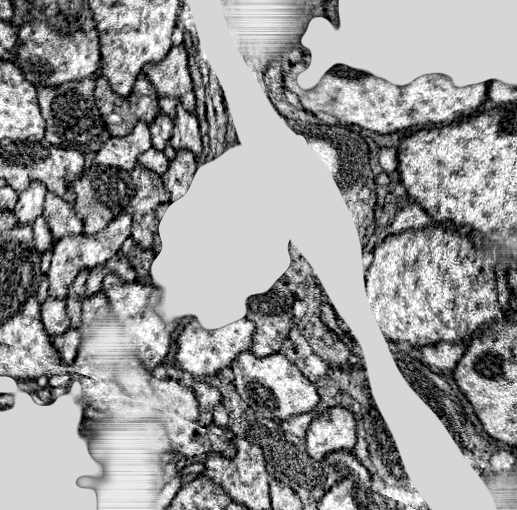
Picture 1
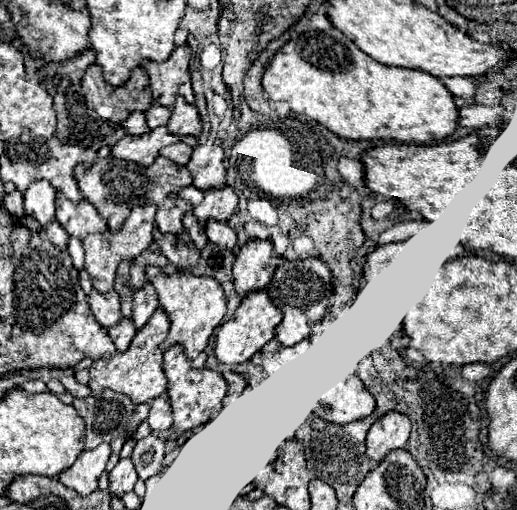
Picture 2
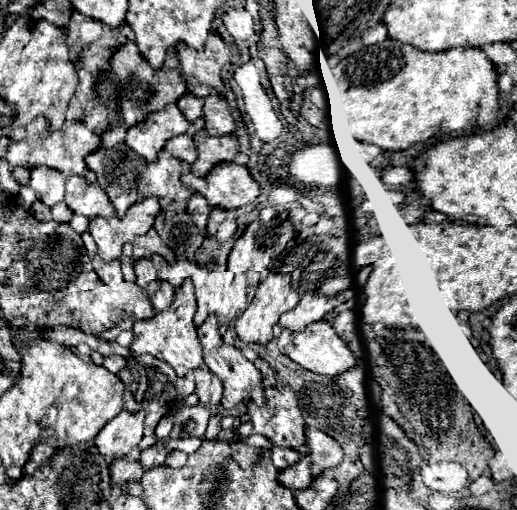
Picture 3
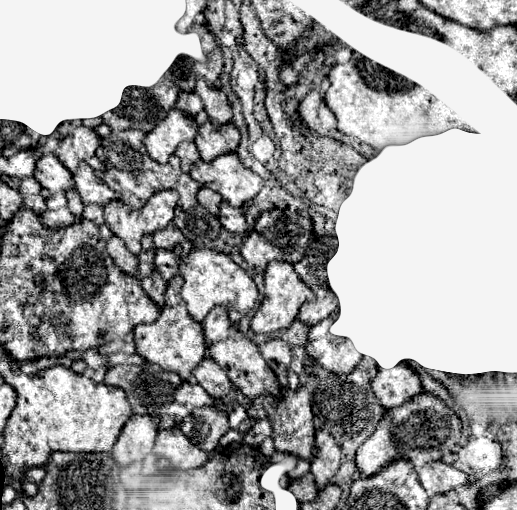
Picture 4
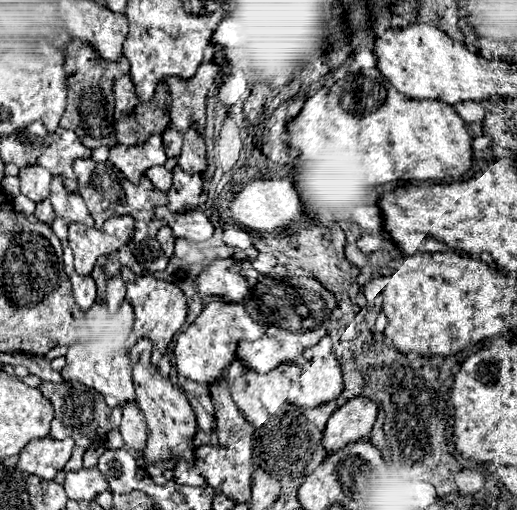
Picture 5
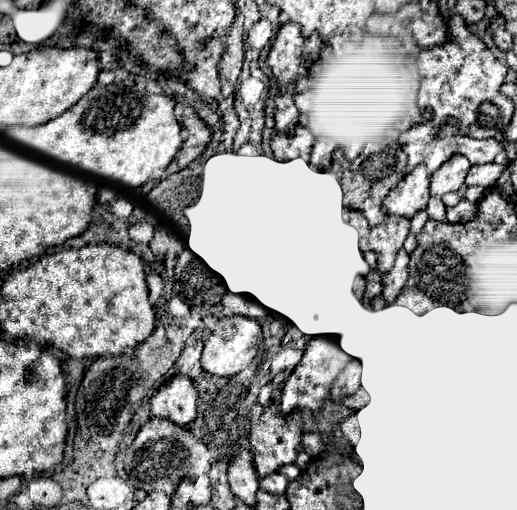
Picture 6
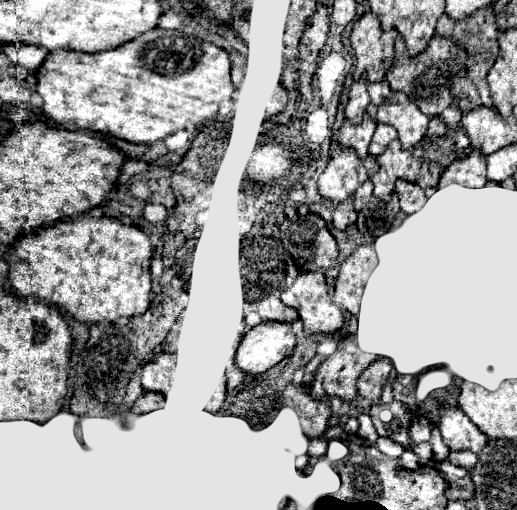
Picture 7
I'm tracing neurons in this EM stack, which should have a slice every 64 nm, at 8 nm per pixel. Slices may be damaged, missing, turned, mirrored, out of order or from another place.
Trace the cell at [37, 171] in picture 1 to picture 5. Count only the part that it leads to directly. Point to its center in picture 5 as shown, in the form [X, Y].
[29, 145]

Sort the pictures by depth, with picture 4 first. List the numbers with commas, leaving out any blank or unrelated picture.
4, 6, 7, 3, 5, 2, 1

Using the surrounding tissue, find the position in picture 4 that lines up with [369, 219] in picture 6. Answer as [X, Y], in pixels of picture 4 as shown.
[143, 211]

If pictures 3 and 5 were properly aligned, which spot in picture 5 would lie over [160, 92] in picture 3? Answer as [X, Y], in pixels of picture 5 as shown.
[148, 117]

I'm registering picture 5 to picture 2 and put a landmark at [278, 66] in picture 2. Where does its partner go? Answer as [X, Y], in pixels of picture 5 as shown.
[307, 104]

